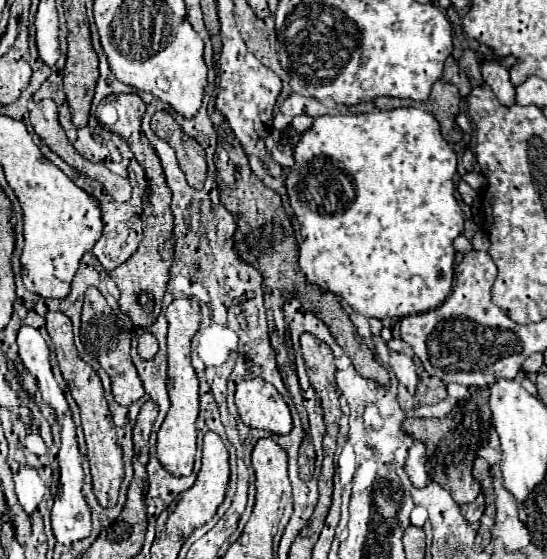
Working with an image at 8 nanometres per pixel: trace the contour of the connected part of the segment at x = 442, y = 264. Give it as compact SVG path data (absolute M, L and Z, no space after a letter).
M417 107L407 109L391 109L391 111L373 111L373 113L359 113L359 115L321 115L313 119L311 129L307 129L299 143L293 149L295 165L289 169L285 177L287 197L289 205L293 207L293 213L301 227L303 243L301 249L301 271L307 277L307 281L315 283L317 287L331 291L345 299L355 313L363 317L375 317L375 319L397 319L407 317L415 313L425 313L435 307L439 307L445 297L451 293L453 285L453 261L455 261L455 249L453 239L461 235L463 231L463 211L457 205L455 199L455 183L453 175L457 171L457 155L441 135L439 123L429 111L421 111Z

